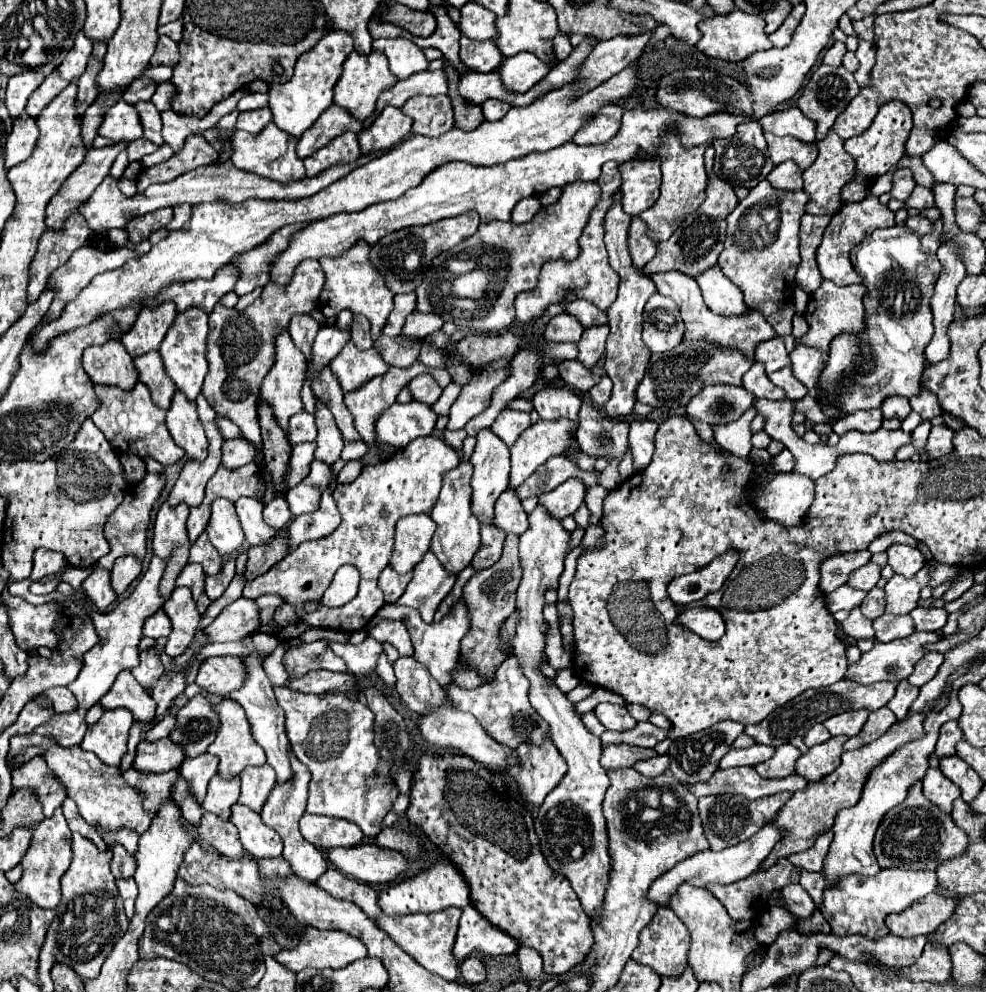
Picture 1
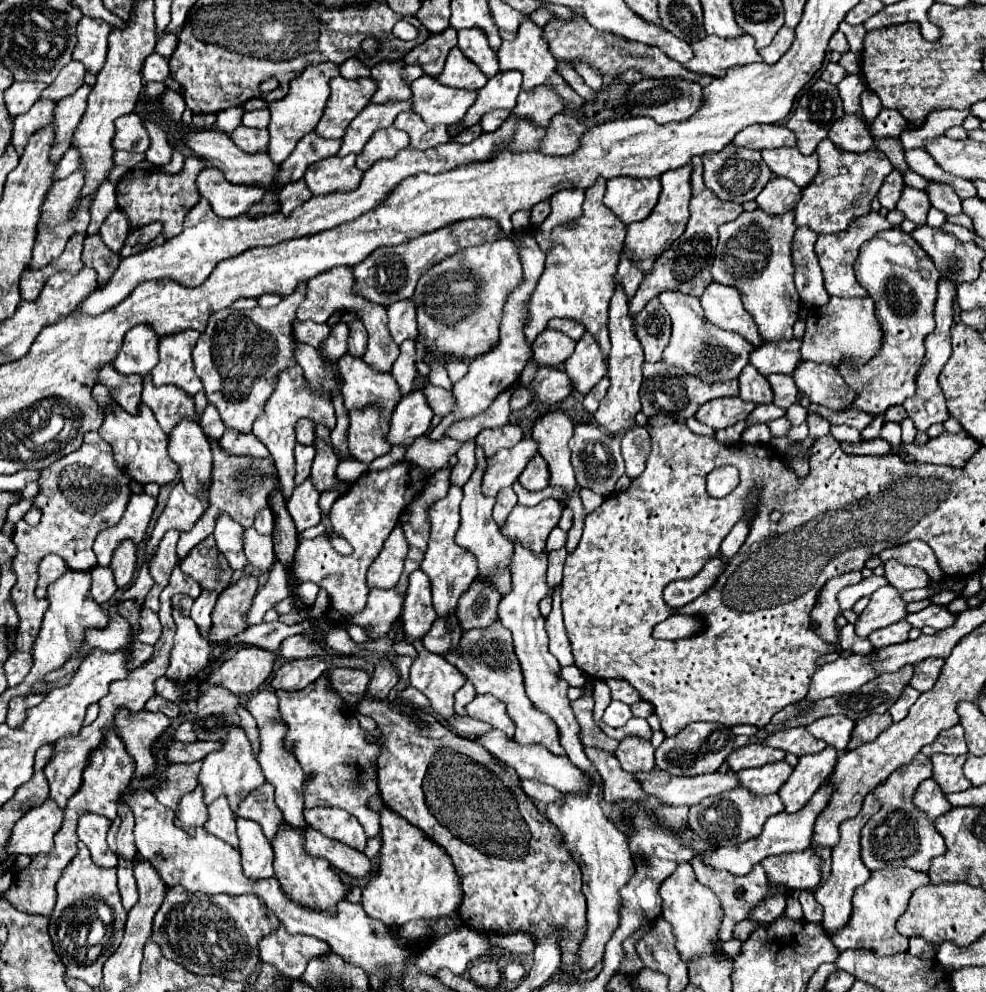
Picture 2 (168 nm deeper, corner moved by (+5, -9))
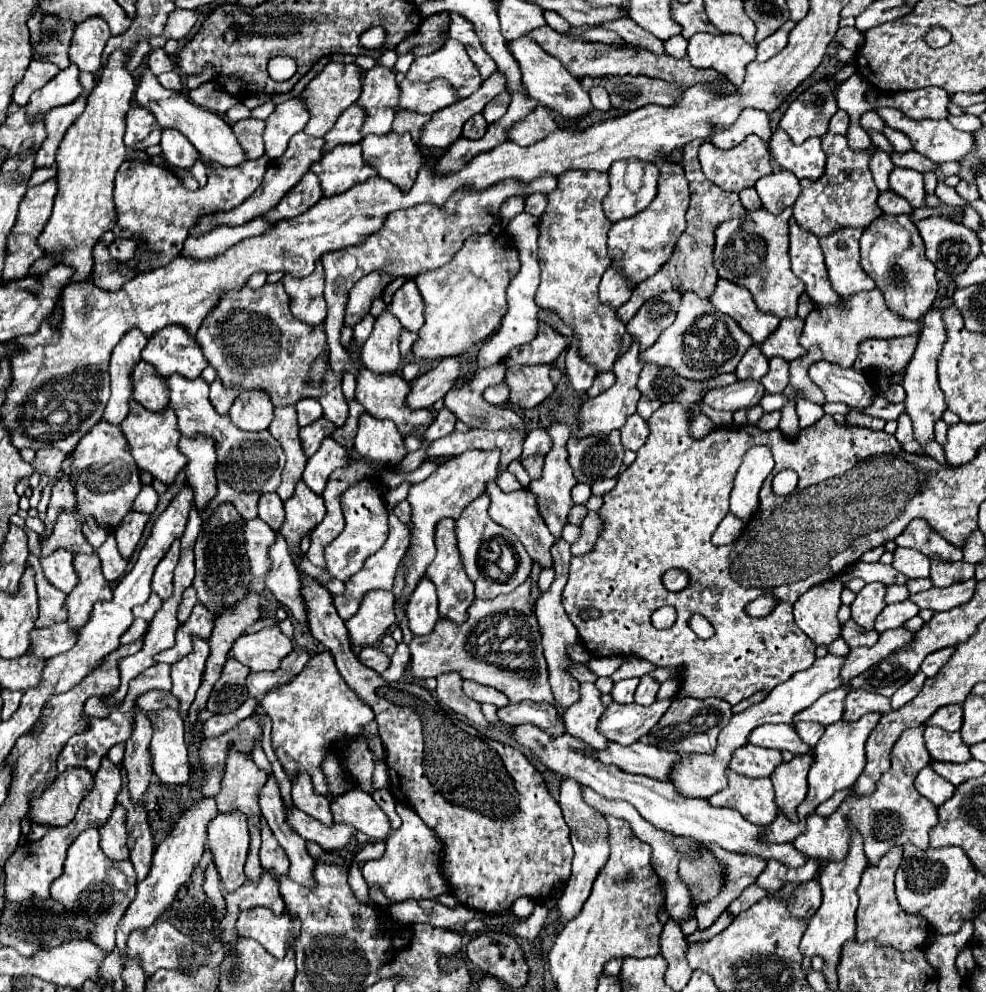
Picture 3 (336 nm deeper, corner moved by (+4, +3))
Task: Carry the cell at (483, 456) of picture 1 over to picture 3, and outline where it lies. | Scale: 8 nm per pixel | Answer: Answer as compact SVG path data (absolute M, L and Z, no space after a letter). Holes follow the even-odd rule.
M481 494L461 512L461 518L455 522L455 532L461 550L461 564L471 582L475 584L477 598L495 598L499 594L515 590L521 582L529 578L533 566L533 558L527 554L519 538L513 532L499 526L497 522L493 522L487 514L487 506L489 496Z

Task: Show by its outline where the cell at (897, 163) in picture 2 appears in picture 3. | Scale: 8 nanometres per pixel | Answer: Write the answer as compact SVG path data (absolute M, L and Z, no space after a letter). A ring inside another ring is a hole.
M865 112L861 116L861 126L865 130L877 130L877 132L881 132L885 128L885 122L881 120L881 116L877 112Z

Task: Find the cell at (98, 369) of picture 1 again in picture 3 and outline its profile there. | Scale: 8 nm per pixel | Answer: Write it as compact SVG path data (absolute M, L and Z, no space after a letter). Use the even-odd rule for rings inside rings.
M143 360L135 366L133 372L133 398L151 412L161 412L169 404L165 378L159 376L157 370Z

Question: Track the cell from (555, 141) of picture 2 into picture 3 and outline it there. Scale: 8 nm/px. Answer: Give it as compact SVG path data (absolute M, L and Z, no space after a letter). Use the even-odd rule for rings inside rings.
M537 106L529 116L523 120L515 122L515 126L509 128L507 140L519 144L519 146L529 146L545 138L547 134L555 132L559 126L547 116L547 110L543 106Z

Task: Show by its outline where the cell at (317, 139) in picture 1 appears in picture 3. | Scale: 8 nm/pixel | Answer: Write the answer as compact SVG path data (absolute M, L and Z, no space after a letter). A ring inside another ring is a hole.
M297 132L291 140L289 140L289 148L285 150L285 154L277 160L271 160L269 166L267 166L267 172L265 172L265 178L261 182L261 186L237 208L233 210L227 210L227 212L215 212L215 214L209 214L205 218L199 220L199 224L191 230L193 236L201 236L205 232L211 232L215 226L241 226L257 216L263 216L265 212L269 212L271 208L275 208L279 204L279 200L295 186L299 184L299 180L303 178L305 172L309 172L311 164L319 162L323 156L323 138L315 138L315 136L307 136L305 132Z

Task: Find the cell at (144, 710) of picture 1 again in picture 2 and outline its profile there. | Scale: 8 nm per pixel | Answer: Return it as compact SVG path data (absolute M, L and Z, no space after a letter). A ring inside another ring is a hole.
M126 708L118 710L114 716L114 728L120 736L126 752L134 758L136 776L142 778L154 770L152 742L170 726L170 718L162 712L128 712Z

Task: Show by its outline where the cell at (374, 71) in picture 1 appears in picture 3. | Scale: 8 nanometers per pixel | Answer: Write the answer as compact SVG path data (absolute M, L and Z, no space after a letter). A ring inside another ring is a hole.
M329 62L301 92L299 98L303 98L305 108L309 110L311 118L307 122L307 126L303 128L305 134L309 136L325 136L325 132L329 130L329 126L333 126L333 122L337 120L337 114L341 114L341 110L349 108L349 104L355 104L359 94L361 94L361 68L357 64L339 64L339 62Z

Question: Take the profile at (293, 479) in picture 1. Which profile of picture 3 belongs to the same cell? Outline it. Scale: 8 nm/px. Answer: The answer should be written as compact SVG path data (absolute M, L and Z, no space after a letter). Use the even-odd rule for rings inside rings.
M321 416L317 422L301 428L301 430L299 430L299 438L301 438L301 444L303 444L305 454L307 454L307 456L313 456L313 454L319 450L323 438L331 436L333 430L335 430L333 422L329 422L329 420L323 418L323 416Z

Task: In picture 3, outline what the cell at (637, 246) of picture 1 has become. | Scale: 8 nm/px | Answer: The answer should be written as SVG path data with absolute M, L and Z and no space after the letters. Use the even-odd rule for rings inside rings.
M609 268L599 284L599 300L609 308L617 310L631 298L631 288L625 282L625 276L619 274L615 268Z

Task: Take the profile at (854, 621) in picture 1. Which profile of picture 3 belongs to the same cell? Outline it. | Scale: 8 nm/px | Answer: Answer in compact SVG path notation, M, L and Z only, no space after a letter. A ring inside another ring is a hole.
M849 620L849 622L843 624L841 638L847 642L849 648L873 646L879 640L879 632L877 630L861 630L853 620Z

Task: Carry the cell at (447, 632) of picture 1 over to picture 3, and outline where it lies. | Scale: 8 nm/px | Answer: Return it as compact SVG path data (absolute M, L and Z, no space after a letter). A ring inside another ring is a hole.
M441 674L441 678L437 678L437 698L449 706L451 710L455 710L457 714L467 716L471 722L485 726L485 728L493 728L491 722L487 722L487 718L481 712L481 704L467 698L461 690L461 682L463 678L459 674Z

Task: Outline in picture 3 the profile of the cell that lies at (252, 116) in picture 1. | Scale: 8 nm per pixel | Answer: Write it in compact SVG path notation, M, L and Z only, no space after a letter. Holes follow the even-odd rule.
M255 118L239 120L237 124L233 124L233 132L235 132L247 160L257 160L265 154L265 150L263 150L263 128L265 128L265 122L255 120Z

